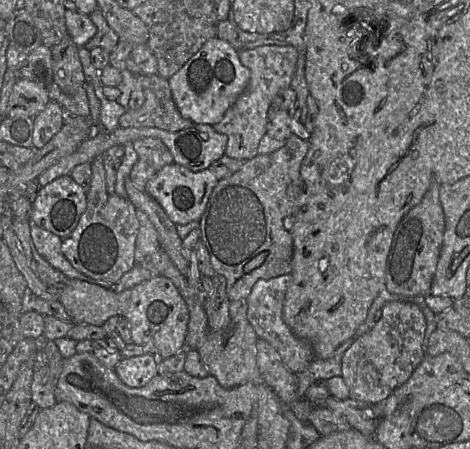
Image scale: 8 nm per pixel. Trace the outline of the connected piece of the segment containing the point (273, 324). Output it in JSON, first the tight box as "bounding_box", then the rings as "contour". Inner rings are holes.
{"bounding_box":[247,274,314,373],"contour":[[[284,274],[269,280],[259,279],[254,284],[247,301],[247,319],[258,339],[268,342],[280,355],[284,365],[293,373],[303,372],[314,360],[309,342],[298,338],[283,320],[283,303],[292,275]]]}

